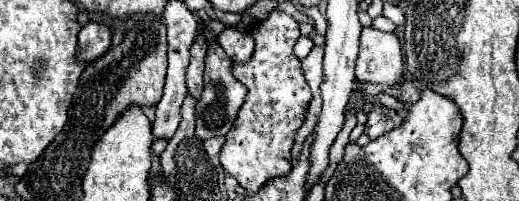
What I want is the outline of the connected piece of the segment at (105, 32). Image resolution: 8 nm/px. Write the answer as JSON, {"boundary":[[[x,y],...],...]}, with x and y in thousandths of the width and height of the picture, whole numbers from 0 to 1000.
{"boundary":[[[171,109],[152,159],[152,209],[148,209],[145,289],[152,308],[160,308],[160,318],[183,308],[187,289],[195,289],[210,249],[210,219],[214,219],[210,139],[198,129],[198,119]]]}

